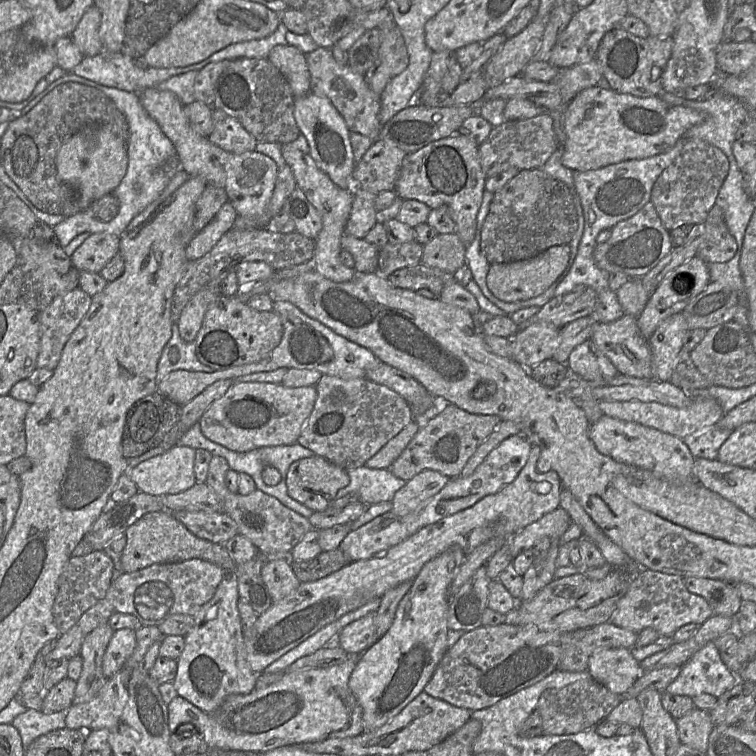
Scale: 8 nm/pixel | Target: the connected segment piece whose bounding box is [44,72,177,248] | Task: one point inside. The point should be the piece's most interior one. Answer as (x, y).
(149, 150)

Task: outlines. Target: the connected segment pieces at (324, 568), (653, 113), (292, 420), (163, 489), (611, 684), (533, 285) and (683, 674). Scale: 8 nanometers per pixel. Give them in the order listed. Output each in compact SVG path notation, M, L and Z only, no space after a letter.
M339 548L322 551L317 557L306 561L291 561L291 567L301 583L312 582L324 578L351 561Z
M597 85L576 94L559 115L562 115L566 133L562 164L580 172L666 152L688 129L705 120L702 112L685 106L671 106L658 96L641 98Z
M266 382L237 383L211 404L198 424L207 439L236 452L291 445L297 443L316 398L315 386L290 388Z
M175 445L161 455L128 468L125 474L141 492L164 497L178 494L197 483L194 472L195 453L196 449Z
M604 648L590 656L587 672L612 693L624 696L641 675L641 667L630 649Z
M568 244L552 246L537 256L511 263L492 264L487 274L487 287L504 302L518 302L537 297L545 292L561 275L570 257Z
M708 642L681 667L680 674L666 691L691 698L710 694L718 699L738 680L722 662L714 642Z

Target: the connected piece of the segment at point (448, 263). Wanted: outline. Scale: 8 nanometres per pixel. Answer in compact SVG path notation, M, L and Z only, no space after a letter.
M456 233L438 234L423 245L421 264L450 274L466 266L466 246Z

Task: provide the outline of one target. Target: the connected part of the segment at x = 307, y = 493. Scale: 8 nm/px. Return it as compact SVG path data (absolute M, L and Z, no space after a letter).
M317 455L293 462L286 477L288 495L312 511L325 511L337 499L337 492L349 482L347 470Z

